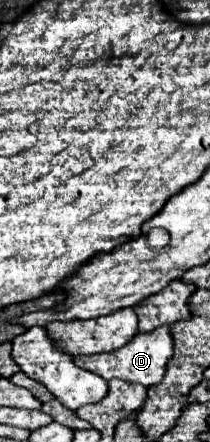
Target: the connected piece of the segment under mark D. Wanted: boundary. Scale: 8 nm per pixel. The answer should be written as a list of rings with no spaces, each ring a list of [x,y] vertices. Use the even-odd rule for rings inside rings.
[[[162,325],[150,333],[138,333],[130,343],[126,343],[124,347],[110,351],[110,353],[100,353],[100,355],[78,355],[74,357],[74,363],[82,369],[88,369],[96,375],[100,375],[102,379],[110,381],[110,379],[122,379],[128,383],[142,383],[146,387],[160,383],[164,373],[166,373],[166,363],[170,361],[174,353],[174,341],[170,337],[170,327]]]

